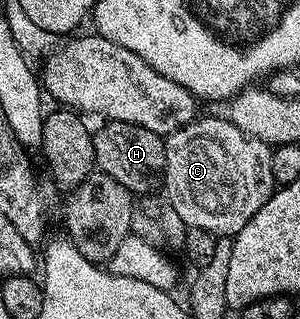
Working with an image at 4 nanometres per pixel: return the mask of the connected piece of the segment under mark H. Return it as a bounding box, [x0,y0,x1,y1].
[93,120,166,194]

